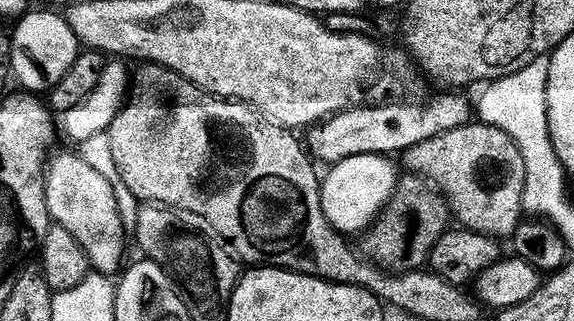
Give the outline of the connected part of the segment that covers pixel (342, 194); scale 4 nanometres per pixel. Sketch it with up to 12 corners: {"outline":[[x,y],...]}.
{"outline":[[386,155],[327,168],[320,196],[332,227],[372,226],[396,187]]}

